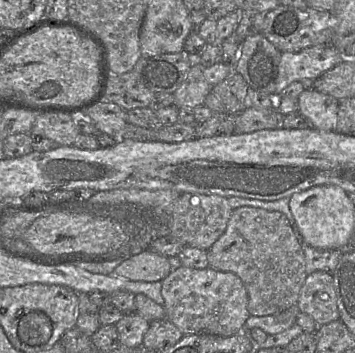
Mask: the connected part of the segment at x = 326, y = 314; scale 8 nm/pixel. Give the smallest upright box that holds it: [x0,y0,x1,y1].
[297,271,339,326]

